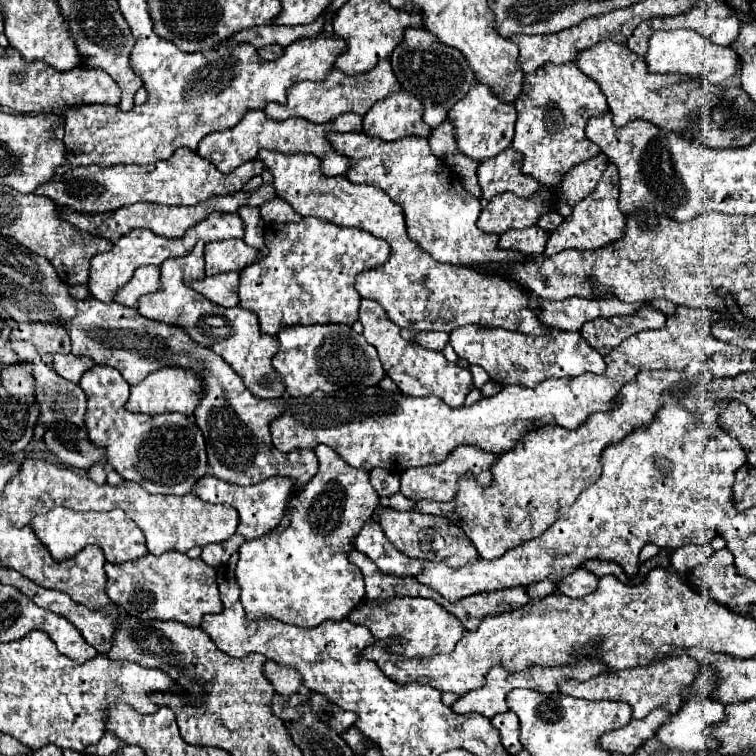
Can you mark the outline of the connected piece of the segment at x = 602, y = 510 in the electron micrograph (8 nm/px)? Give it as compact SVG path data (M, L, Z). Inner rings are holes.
M665 390L653 422L647 428L635 428L621 442L609 444L603 450L603 474L579 494L573 506L561 508L555 524L543 534L521 542L501 558L479 558L461 568L423 562L423 572L417 580L439 592L445 600L459 602L471 594L529 586L553 574L569 574L569 570L589 558L617 562L625 574L635 574L639 552L649 542L661 548L709 544L719 535L717 528L721 522L737 514L731 486L737 468L747 464L745 448L719 426L725 408L727 402L719 402L697 418L697 414L683 406L683 390ZM657 456L667 460L667 470L657 464Z

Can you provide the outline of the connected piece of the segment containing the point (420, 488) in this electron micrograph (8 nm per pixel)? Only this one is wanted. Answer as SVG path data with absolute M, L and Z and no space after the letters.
M459 446L455 448L441 464L429 464L429 466L419 466L419 468L407 468L401 474L401 494L411 498L411 500L419 500L419 498L427 498L427 500L449 500L453 498L453 494L457 492L457 478L463 472L475 472L477 478L481 478L481 482L489 482L489 466L493 464L493 458L497 458L495 454L483 452L481 448L473 448L473 446Z

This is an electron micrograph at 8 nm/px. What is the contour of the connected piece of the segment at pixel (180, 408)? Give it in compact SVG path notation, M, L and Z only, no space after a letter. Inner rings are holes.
M161 368L153 374L149 374L141 384L130 387L130 395L127 400L129 412L143 412L143 414L163 414L163 412L181 412L191 416L197 398L201 398L201 380L191 370L181 368Z

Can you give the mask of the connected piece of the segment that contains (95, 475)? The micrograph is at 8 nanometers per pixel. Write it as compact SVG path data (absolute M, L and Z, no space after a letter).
M98 462L87 471L87 476L99 485L106 483L105 463Z

